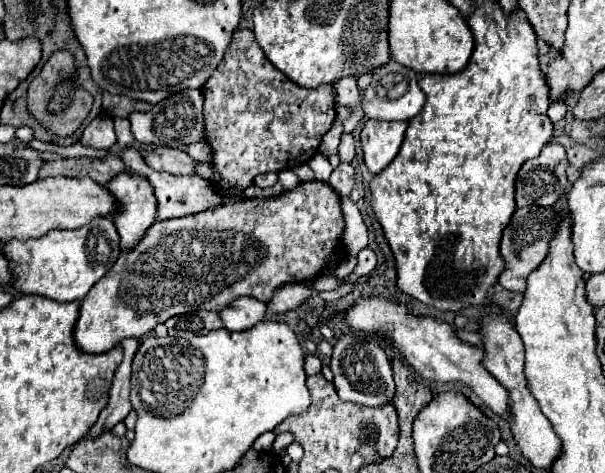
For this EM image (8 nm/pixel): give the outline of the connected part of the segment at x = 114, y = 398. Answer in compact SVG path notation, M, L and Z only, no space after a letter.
M124 340L122 348L124 348L124 360L118 366L116 374L114 374L114 382L112 382L112 390L110 390L110 400L108 406L100 412L98 420L90 426L88 434L84 434L84 438L96 438L100 436L100 432L104 432L104 428L112 430L118 422L122 422L130 408L130 370L132 370L132 358L138 350L138 340Z

